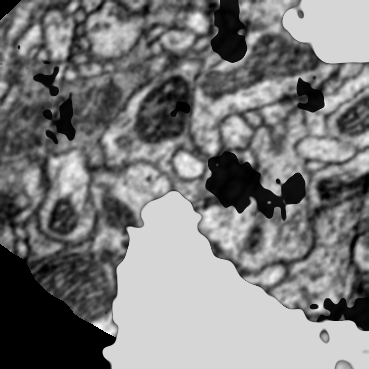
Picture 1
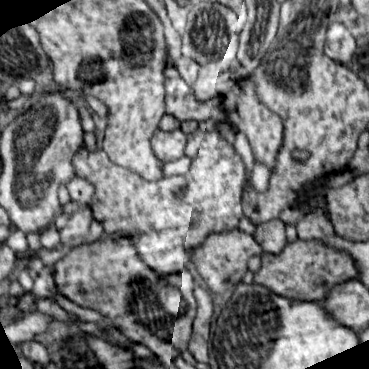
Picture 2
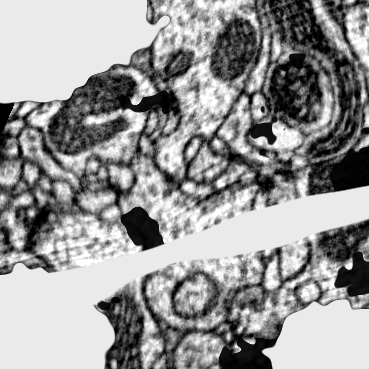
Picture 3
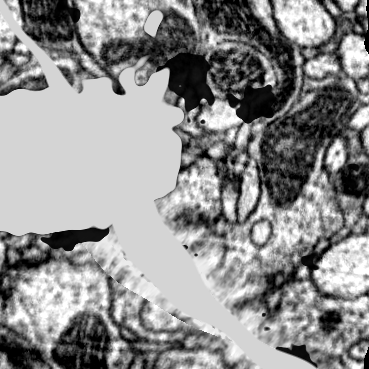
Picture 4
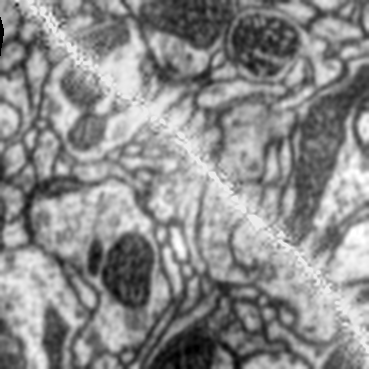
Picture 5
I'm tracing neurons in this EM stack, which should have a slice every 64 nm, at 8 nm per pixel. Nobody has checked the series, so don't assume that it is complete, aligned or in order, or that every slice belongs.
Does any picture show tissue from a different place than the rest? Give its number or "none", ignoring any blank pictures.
none

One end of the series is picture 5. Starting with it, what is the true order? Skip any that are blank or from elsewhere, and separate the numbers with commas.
5, 4, 3, 2, 1

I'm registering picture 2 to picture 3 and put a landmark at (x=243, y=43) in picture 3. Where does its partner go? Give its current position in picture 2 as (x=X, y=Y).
(x=143, y=26)

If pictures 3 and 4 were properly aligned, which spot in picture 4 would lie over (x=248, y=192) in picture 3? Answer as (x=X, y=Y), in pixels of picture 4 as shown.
(x=211, y=171)

